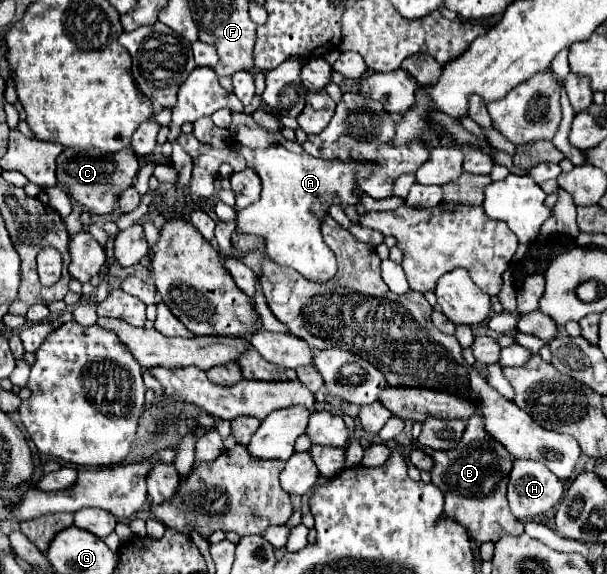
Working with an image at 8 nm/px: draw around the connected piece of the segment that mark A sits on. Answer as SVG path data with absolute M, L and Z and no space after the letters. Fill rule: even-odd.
M268 148L254 154L254 172L262 180L262 198L236 216L236 232L264 238L266 254L278 266L294 268L308 280L328 282L336 276L336 256L322 238L322 222L330 206L358 206L362 188L358 178L368 178L378 168L372 160L332 158L322 160L306 152L294 154L286 148Z

